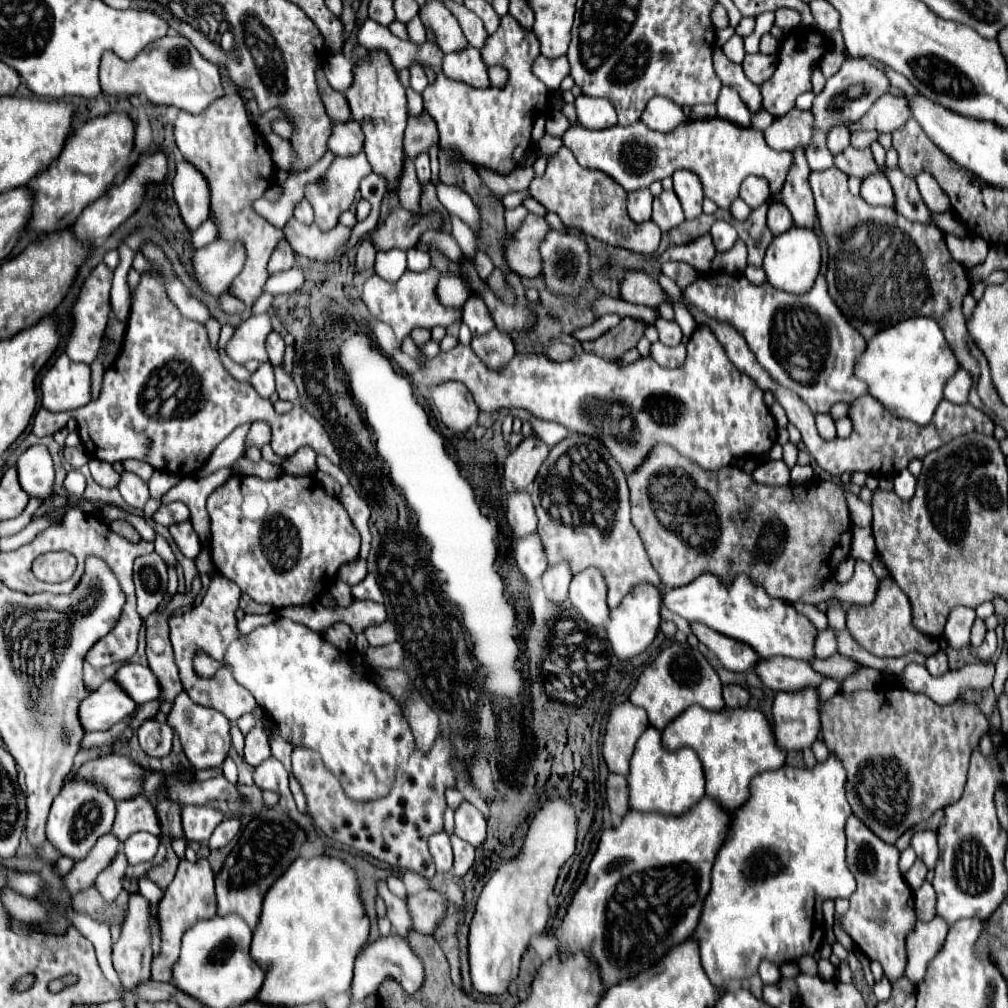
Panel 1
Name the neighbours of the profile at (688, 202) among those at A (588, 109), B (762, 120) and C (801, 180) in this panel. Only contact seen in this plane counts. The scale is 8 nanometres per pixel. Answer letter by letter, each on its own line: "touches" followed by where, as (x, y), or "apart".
A: apart
B: apart
C: apart

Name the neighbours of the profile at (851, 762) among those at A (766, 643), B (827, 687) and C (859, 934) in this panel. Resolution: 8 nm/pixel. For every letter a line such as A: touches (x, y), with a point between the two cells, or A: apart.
A: apart
B: touches (828, 698)
C: touches (871, 829)

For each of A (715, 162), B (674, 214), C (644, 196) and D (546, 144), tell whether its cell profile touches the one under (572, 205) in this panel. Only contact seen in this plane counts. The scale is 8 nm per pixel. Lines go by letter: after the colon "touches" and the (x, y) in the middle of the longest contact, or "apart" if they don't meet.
A: touches (595, 169)
B: touches (657, 225)
C: touches (630, 216)
D: touches (556, 152)

